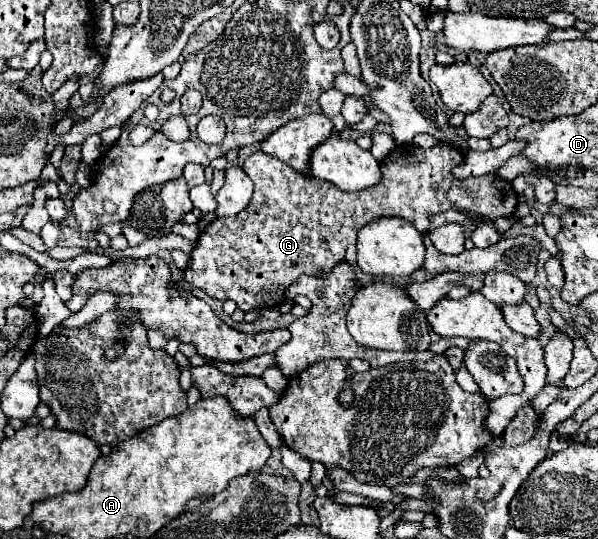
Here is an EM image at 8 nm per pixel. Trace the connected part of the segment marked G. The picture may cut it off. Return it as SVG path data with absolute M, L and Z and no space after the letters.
M437 143L435 147L419 153L419 147L409 145L397 145L391 155L383 161L383 179L381 183L357 191L357 193L343 193L335 185L327 181L319 181L311 175L297 173L295 169L283 165L279 159L267 155L267 153L253 153L245 159L243 171L249 175L249 179L255 183L253 199L235 217L219 217L211 225L207 225L197 241L197 247L191 253L191 261L185 269L185 281L209 297L215 299L233 299L239 309L251 311L259 305L277 305L283 299L283 293L287 287L299 277L299 275L313 275L323 277L331 273L331 269L345 259L345 249L349 243L357 241L357 231L373 221L375 217L403 217L421 233L427 233L429 229L429 217L435 213L443 213L449 209L467 209L481 215L487 215L489 219L499 217L513 217L517 207L517 193L513 191L511 183L505 179L499 179L499 175L483 175L473 179L455 179L451 175L453 165L459 165L465 159L463 151L457 147L451 147L449 143Z

